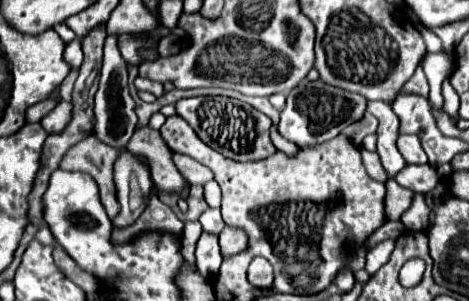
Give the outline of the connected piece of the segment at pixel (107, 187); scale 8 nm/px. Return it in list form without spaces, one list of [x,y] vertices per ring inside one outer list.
[[[94,136],[78,142],[74,148],[70,148],[60,164],[62,170],[80,170],[90,176],[100,186],[100,198],[110,218],[114,218],[120,212],[120,204],[116,200],[116,188],[112,182],[112,164],[118,156],[118,150],[102,144]]]

